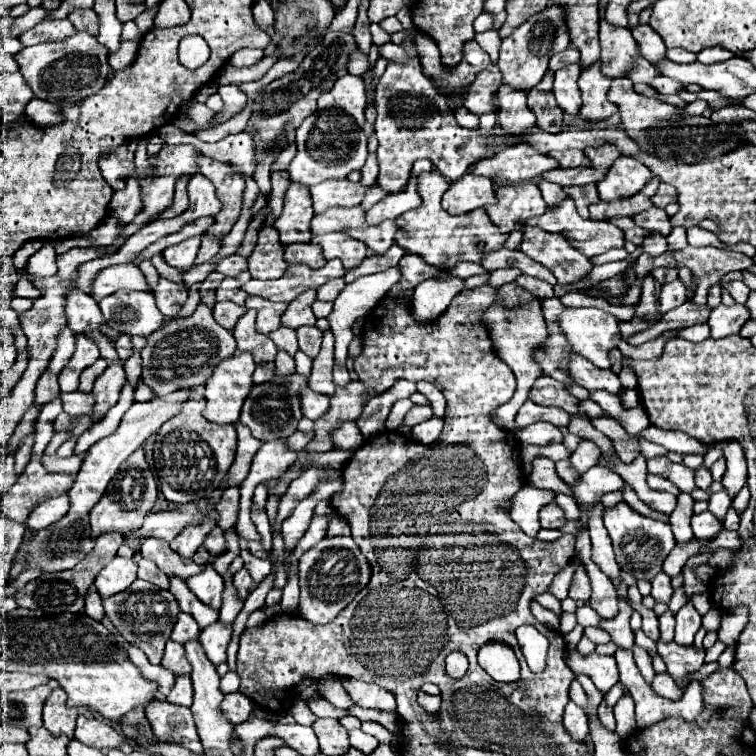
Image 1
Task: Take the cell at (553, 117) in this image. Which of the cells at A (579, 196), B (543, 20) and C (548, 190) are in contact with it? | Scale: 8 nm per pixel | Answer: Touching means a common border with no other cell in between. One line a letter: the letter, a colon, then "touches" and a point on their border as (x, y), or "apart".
A: apart
B: touches (539, 81)
C: apart

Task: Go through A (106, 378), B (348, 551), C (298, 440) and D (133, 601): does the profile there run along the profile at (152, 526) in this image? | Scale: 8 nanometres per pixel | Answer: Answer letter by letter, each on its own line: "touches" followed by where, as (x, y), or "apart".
A: apart
B: apart
C: apart
D: apart

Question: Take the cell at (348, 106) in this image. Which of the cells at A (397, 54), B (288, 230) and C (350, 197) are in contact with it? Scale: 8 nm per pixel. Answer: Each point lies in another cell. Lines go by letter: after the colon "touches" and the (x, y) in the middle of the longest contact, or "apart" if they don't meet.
A: apart
B: touches (301, 184)
C: touches (326, 180)

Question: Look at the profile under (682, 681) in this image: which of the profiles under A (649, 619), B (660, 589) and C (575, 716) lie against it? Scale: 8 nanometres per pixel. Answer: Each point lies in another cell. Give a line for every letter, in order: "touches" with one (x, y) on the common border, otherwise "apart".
A: touches (648, 636)
B: apart
C: apart

